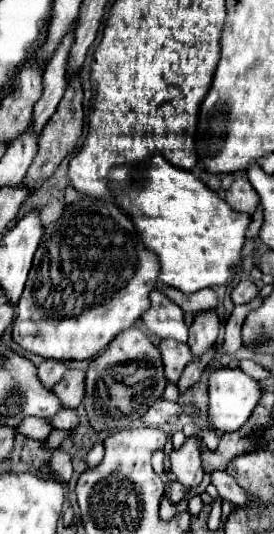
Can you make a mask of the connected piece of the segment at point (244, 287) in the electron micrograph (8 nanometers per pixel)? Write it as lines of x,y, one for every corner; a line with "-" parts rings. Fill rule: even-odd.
241,279
233,287
233,291
231,291
231,299
233,299
235,305
239,305
239,303
251,303
255,297
257,297
257,287
249,279

